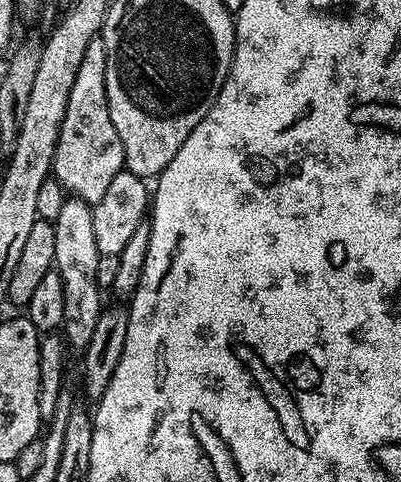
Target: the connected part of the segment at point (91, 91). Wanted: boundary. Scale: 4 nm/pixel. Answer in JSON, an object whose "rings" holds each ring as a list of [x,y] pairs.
{"rings":[[[101,37],[89,43],[77,73],[77,81],[73,81],[73,91],[69,93],[69,105],[59,125],[59,139],[51,165],[53,178],[64,192],[88,205],[101,201],[113,177],[124,170],[121,137],[117,137],[117,129],[113,129],[113,117],[109,117],[105,89],[105,45]]]}

